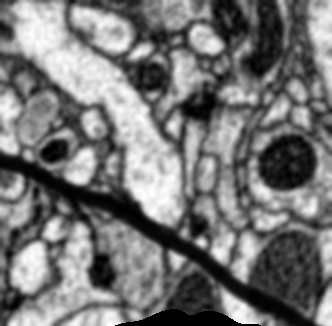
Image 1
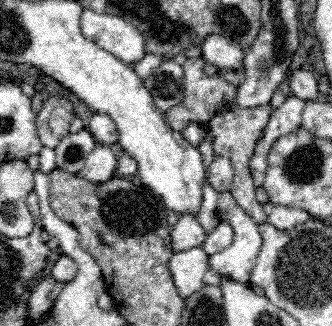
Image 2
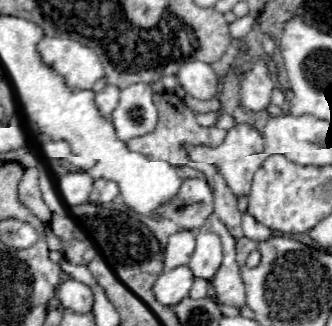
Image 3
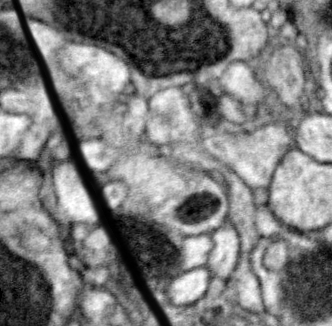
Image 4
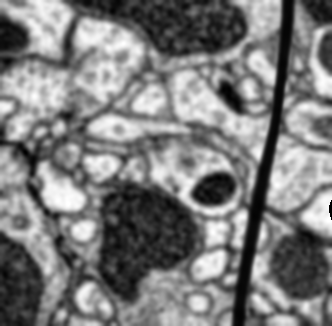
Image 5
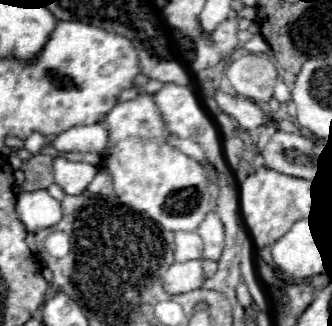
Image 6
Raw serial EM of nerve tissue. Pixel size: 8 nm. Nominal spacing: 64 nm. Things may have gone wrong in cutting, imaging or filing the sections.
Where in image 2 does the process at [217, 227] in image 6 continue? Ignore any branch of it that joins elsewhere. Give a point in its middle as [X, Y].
[223, 236]

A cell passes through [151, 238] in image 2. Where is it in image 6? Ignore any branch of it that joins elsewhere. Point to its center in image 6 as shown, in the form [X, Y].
[116, 265]

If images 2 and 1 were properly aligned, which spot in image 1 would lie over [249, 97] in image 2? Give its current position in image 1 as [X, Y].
[237, 93]

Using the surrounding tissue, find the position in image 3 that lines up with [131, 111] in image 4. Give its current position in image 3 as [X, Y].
[100, 108]

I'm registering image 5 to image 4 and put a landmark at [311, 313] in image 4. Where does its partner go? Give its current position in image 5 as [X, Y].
[297, 293]

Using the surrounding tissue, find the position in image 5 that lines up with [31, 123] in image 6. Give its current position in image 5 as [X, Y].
[56, 113]

